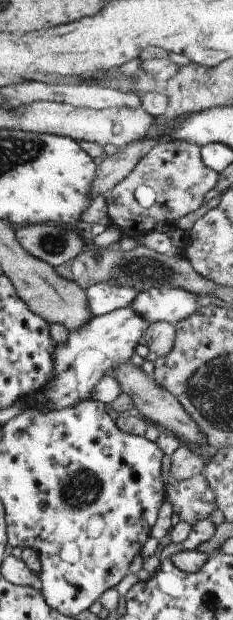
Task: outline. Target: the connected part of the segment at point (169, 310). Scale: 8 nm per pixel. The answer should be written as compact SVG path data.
M162 286L140 292L130 307L150 324L177 324L200 309L196 295L176 286Z

